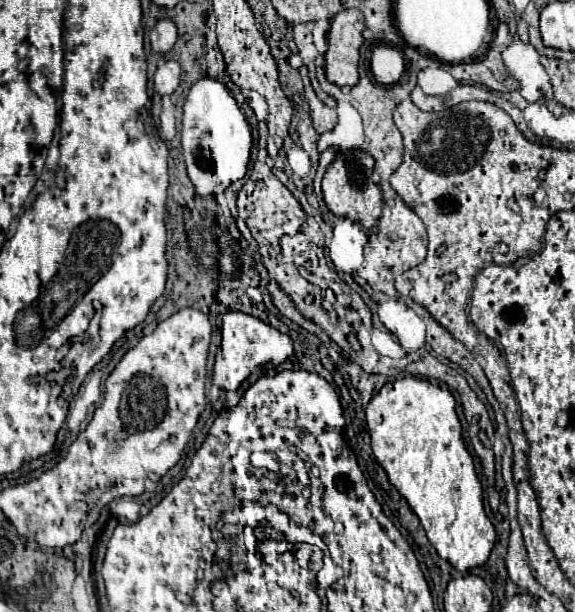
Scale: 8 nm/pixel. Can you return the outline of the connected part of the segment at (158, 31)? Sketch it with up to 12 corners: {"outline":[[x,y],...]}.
{"outline":[[172,20],[150,32],[152,52],[166,54],[176,42]]}

